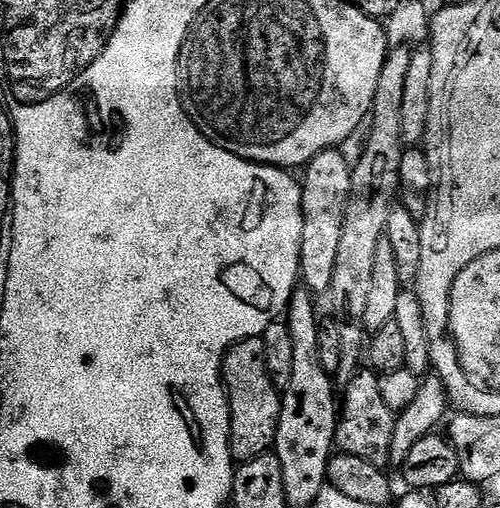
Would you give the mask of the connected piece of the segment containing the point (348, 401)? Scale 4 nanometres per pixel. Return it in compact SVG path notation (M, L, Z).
M360 370L356 372L352 380L346 381L347 393L342 393L341 407L339 410L339 425L335 431L335 443L339 452L348 452L357 458L365 458L365 462L373 462L380 466L386 465L391 459L391 447L393 446L393 430L395 429L396 413L389 410L385 398L381 395L380 373L374 370Z

